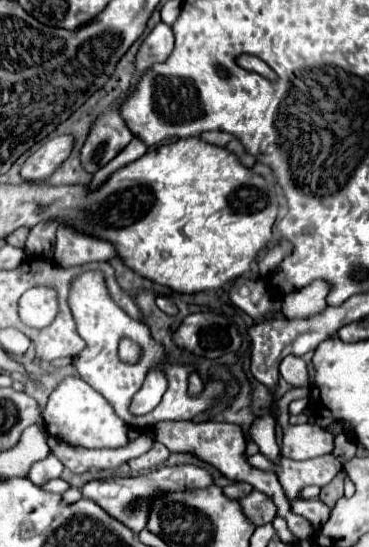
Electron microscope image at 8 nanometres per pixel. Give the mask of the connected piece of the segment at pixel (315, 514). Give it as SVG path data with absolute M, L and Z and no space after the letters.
M314 498L314 500L294 500L292 510L294 510L294 514L304 516L314 526L314 530L320 530L330 518L330 508L318 498Z

